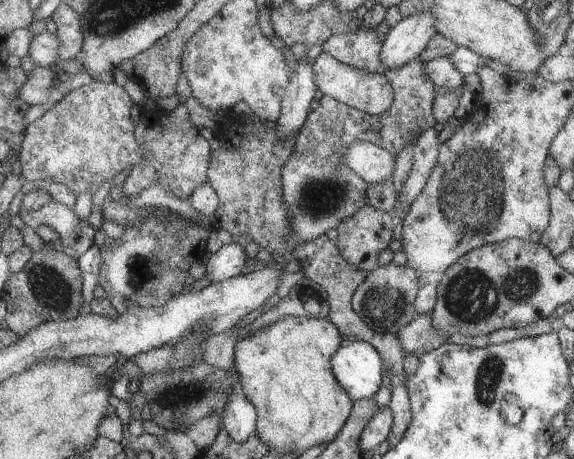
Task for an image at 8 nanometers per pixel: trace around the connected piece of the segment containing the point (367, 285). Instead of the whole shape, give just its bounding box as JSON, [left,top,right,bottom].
[352,262,420,335]

